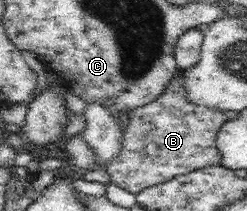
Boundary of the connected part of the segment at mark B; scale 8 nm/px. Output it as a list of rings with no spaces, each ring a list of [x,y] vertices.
[[[183,74],[175,75],[153,103],[136,108],[124,120],[122,148],[103,170],[114,184],[136,195],[147,187],[165,183],[176,175],[183,175],[204,167],[221,164],[216,139],[227,121],[222,110],[204,108],[188,100]]]

